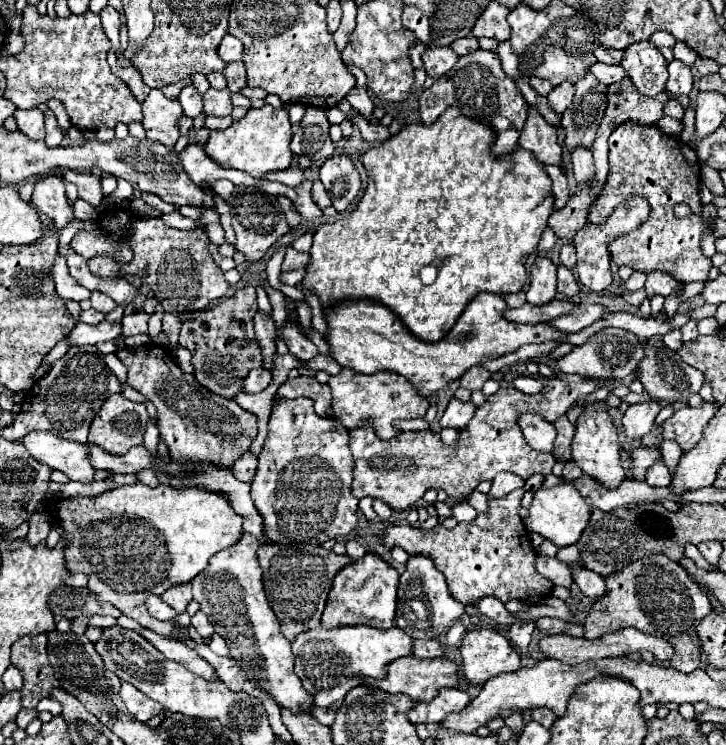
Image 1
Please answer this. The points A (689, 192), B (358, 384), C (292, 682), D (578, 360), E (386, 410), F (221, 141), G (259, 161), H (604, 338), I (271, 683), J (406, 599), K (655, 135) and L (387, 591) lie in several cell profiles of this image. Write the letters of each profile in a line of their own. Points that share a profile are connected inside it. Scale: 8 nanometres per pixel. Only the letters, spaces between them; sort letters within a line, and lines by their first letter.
A K
B E
C I
D H
F G
J
L

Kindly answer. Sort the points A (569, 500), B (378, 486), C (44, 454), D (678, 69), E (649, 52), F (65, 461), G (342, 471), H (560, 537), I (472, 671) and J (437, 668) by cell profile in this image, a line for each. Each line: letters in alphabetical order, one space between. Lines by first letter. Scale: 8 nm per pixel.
A H
B
C F
D
E
G
I
J

